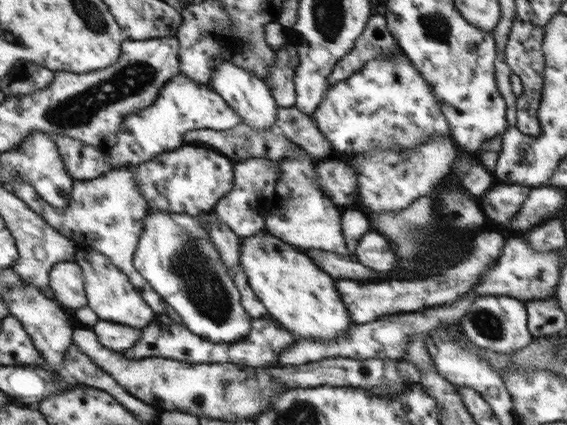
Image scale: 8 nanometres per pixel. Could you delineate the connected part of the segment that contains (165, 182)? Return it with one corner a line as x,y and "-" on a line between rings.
185,144
179,149
159,154
136,165
134,178
146,198
150,212
187,214
198,217
213,211
218,201
234,188
234,163
212,149

